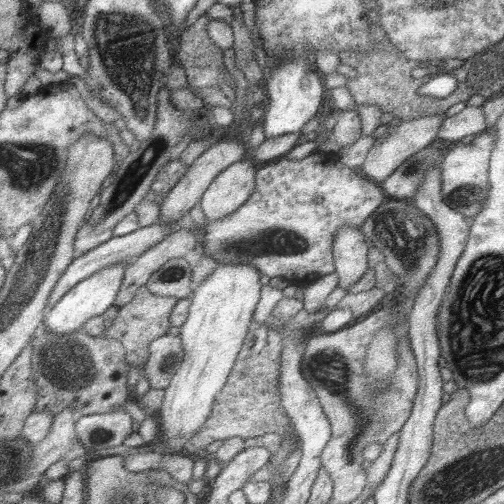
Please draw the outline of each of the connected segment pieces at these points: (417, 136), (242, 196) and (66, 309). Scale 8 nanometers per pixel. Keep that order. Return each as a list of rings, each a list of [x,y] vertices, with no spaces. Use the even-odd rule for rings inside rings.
[[[427,114],[427,116],[419,116],[419,118],[413,118],[413,120],[407,120],[407,122],[399,122],[399,126],[391,126],[391,128],[387,126],[387,132],[367,152],[367,158],[365,158],[363,166],[359,168],[359,172],[367,180],[371,180],[375,184],[381,184],[409,156],[413,156],[415,152],[427,148],[431,142],[437,140],[437,132],[439,132],[439,128],[441,128],[441,124],[443,124],[445,118],[447,118],[445,114]]]
[[[243,158],[217,174],[199,202],[207,222],[223,220],[235,214],[247,202],[255,190],[257,168],[259,166],[253,160]]]
[[[131,260],[109,264],[109,266],[101,268],[99,272],[95,272],[93,276],[77,282],[69,292],[65,292],[65,296],[61,296],[61,300],[51,310],[47,310],[47,314],[43,318],[45,328],[57,336],[71,334],[71,332],[77,332],[85,324],[85,320],[89,320],[93,316],[101,316],[107,308],[115,306],[115,298],[123,284],[123,274],[125,274],[125,268],[129,266],[129,262]]]

